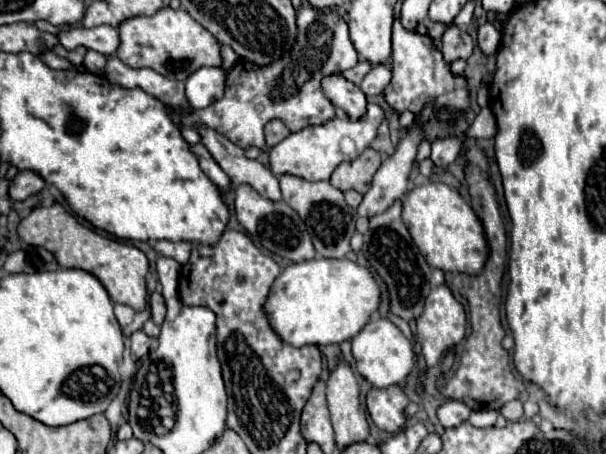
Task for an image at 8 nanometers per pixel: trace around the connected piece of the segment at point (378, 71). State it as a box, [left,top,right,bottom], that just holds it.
[360,62,392,96]

